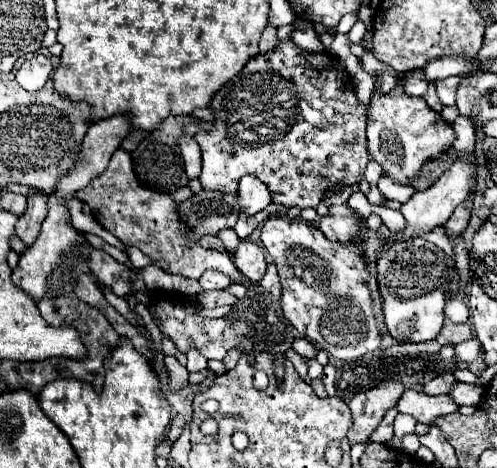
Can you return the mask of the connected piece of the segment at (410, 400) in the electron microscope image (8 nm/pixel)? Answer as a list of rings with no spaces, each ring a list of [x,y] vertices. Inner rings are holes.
[[[407,389],[397,403],[399,413],[407,413],[421,423],[433,423],[439,415],[447,415],[457,409],[459,405],[449,395],[425,395],[413,389]]]

